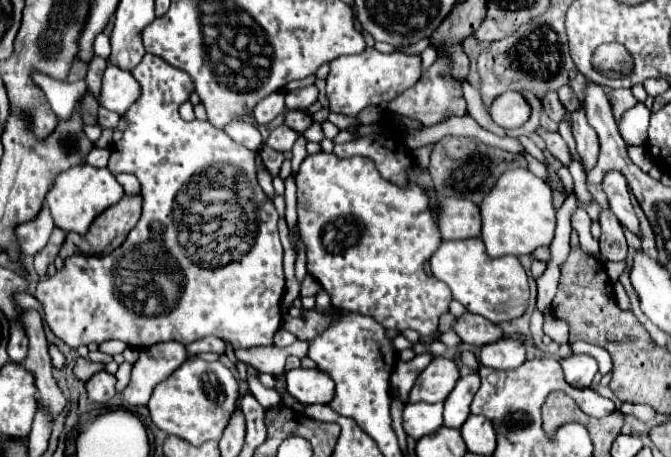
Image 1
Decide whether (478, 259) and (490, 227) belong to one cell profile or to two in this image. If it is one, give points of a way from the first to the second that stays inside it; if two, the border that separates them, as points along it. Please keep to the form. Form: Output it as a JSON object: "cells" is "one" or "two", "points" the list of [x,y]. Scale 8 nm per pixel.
{"cells":"two","points":[[480,237],[482,239],[482,242],[484,243],[487,255],[489,255],[489,257],[499,258],[504,257],[505,255],[518,256]]}

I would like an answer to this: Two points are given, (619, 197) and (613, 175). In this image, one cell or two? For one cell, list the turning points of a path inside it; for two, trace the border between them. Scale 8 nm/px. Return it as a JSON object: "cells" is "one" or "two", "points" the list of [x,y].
{"cells":"one","points":[[625,198]]}

